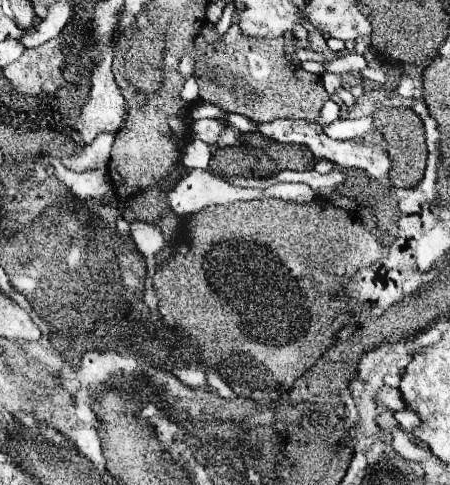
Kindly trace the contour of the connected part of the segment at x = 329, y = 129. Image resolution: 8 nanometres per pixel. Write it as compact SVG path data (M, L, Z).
M363 117L363 119L335 119L333 123L323 127L323 133L331 139L353 139L359 135L365 135L367 131L375 131L379 133L379 137L383 139L383 133L375 127L373 117Z

